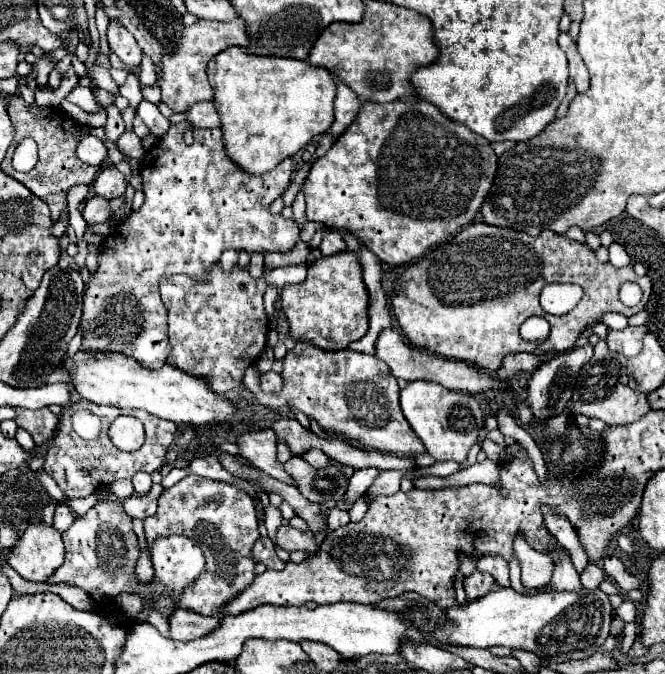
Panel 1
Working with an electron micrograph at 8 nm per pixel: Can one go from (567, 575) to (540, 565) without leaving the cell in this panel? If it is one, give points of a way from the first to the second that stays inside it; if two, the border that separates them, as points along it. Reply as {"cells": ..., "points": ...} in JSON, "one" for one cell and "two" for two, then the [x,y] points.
{"cells":"two","points":[[548,584],[550,582],[550,579],[552,578],[552,573],[554,570],[554,561],[551,558],[551,556]]}

